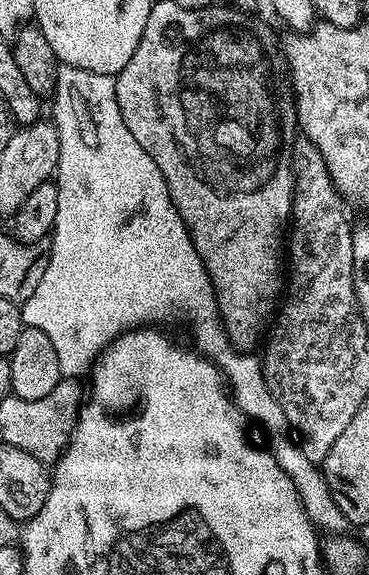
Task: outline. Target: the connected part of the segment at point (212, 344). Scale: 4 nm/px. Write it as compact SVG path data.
M58 66L56 90L51 95L51 119L57 124L59 133L59 161L55 172L59 213L55 213L50 257L43 277L35 293L20 304L22 324L47 333L51 345L55 345L62 376L81 377L84 371L86 374L92 368L97 362L97 356L118 335L146 325L165 325L161 323L167 322L172 315L185 315L193 330L193 339L197 342L196 350L221 370L228 390L246 420L253 422L254 419L269 434L268 446L279 461L283 473L291 477L309 518L317 525L344 524L345 518L331 497L324 474L318 464L304 456L300 442L295 441L291 434L283 409L268 391L262 364L256 358L253 360L252 354L238 351L227 337L205 263L191 241L185 222L173 207L163 173L159 173L155 161L147 157L143 145L131 137L131 129L127 129L123 121L123 113L119 113L119 101L115 97L116 84L116 78L111 75Z

